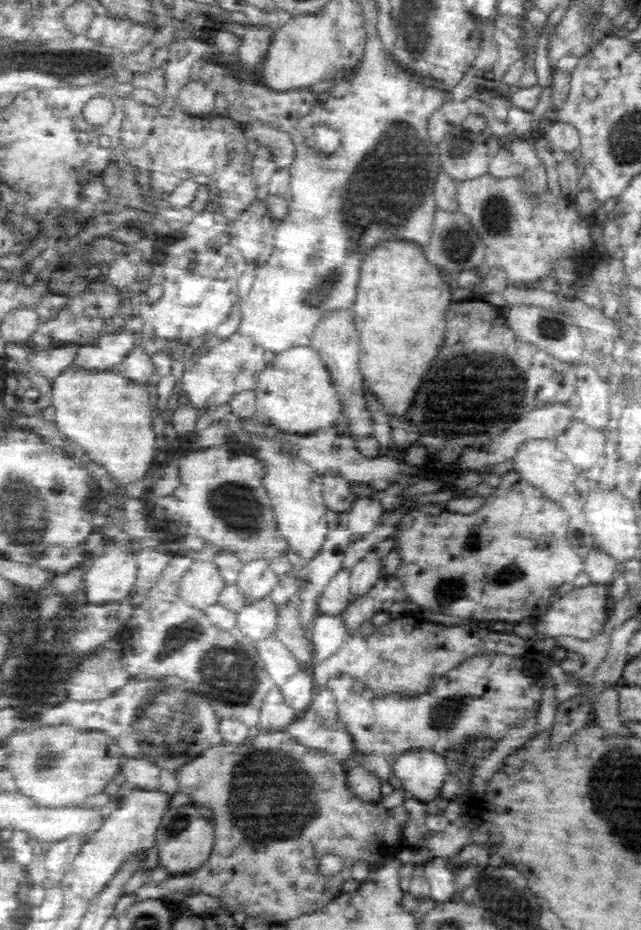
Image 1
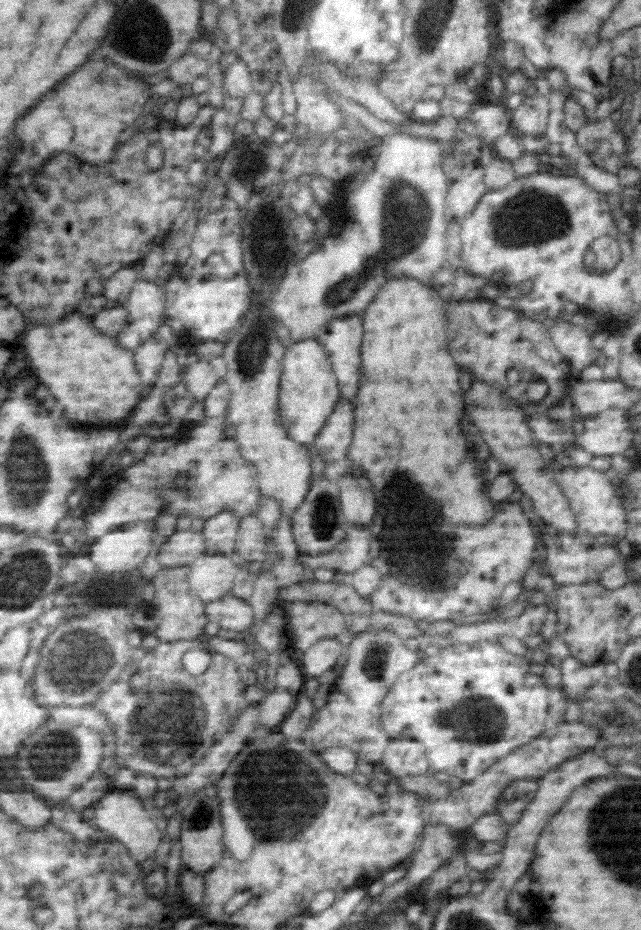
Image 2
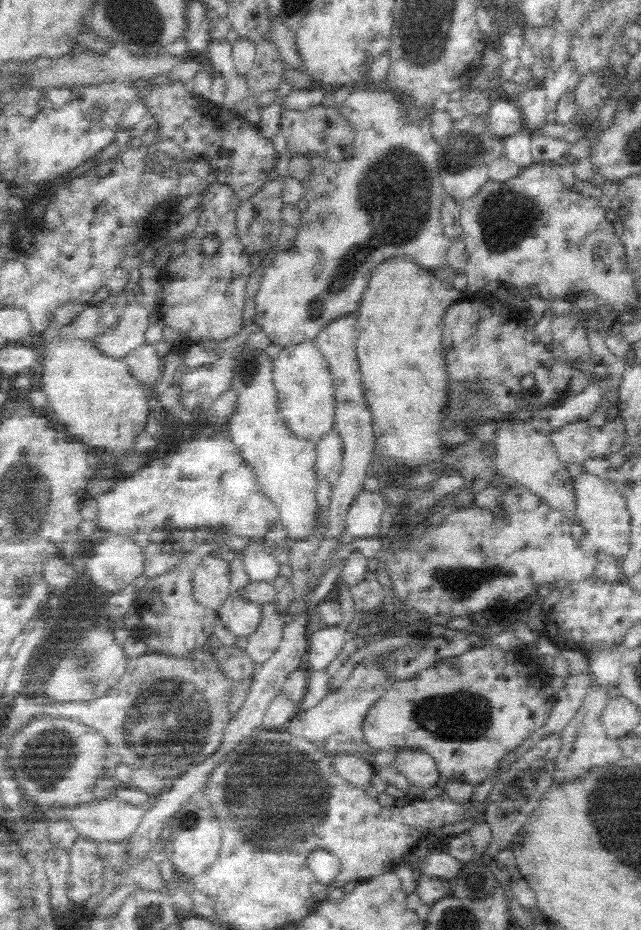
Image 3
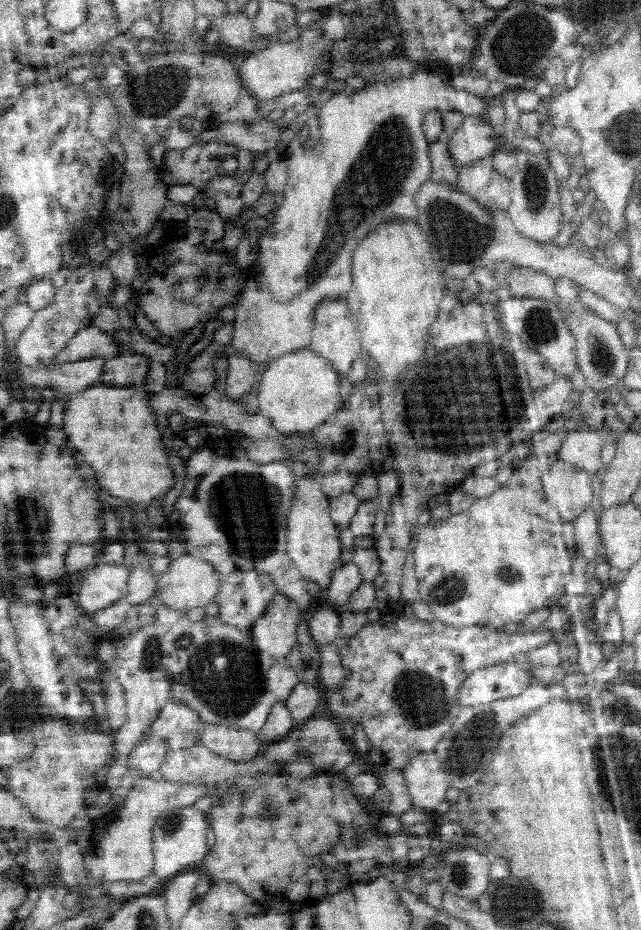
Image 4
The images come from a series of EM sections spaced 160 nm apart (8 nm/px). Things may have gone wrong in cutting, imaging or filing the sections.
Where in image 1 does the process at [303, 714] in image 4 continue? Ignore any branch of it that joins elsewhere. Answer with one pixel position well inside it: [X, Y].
[297, 688]

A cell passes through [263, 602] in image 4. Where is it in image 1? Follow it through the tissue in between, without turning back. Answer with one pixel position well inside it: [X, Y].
[257, 578]

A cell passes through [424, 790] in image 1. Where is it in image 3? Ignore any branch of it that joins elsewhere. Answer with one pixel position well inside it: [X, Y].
[419, 768]

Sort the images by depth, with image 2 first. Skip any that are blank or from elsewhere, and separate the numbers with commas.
2, 3, 1, 4

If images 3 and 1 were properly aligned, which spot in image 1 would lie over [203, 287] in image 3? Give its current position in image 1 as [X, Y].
[203, 287]

